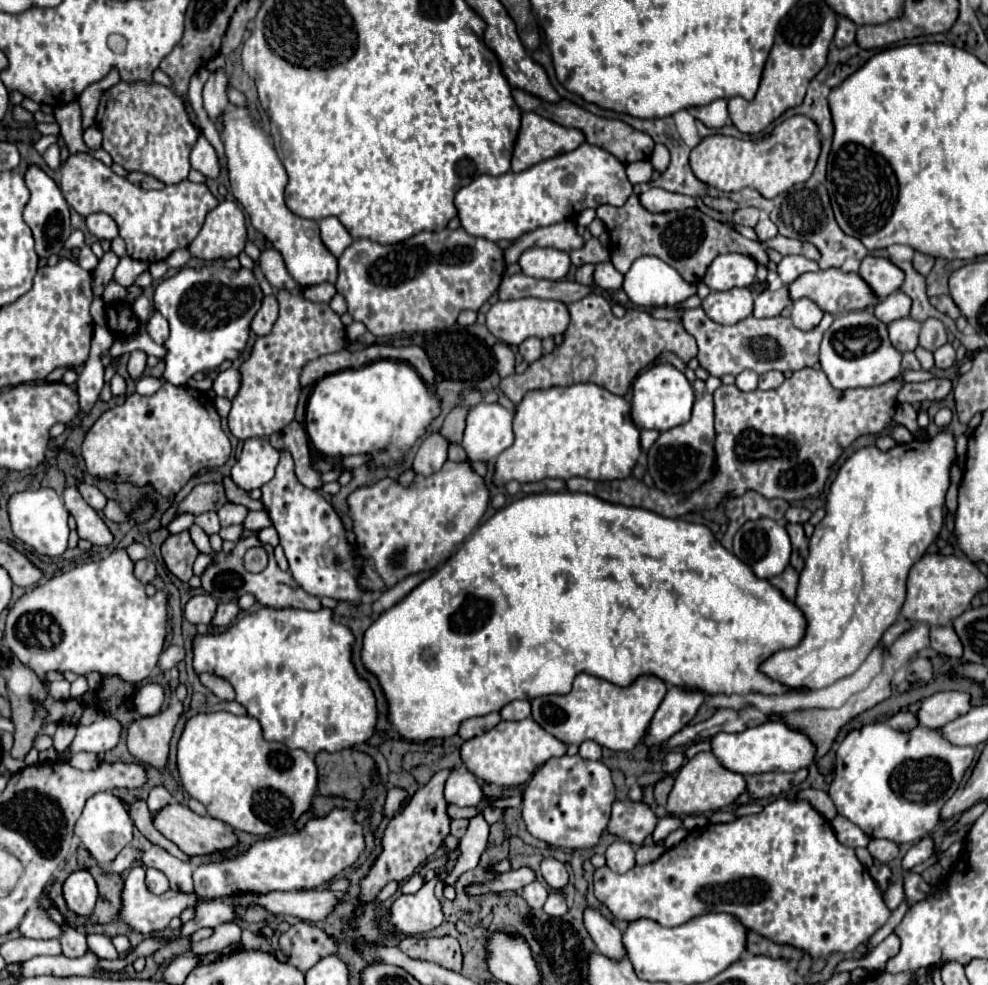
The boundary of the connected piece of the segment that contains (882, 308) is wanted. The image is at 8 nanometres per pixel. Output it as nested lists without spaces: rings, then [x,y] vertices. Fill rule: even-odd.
[[[894,291],[892,295],[888,295],[886,299],[882,299],[880,303],[874,305],[874,315],[876,315],[876,319],[880,319],[882,323],[888,325],[896,319],[908,317],[910,305],[912,305],[912,299],[908,295],[904,295],[902,291]]]

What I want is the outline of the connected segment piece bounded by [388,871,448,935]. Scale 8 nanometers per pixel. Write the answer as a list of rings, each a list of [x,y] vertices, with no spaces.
[[[440,871],[434,879],[426,881],[424,887],[414,895],[402,895],[390,907],[388,921],[394,931],[402,931],[404,935],[418,935],[424,931],[432,931],[442,923],[442,907],[434,895],[434,885],[444,881],[448,871]]]

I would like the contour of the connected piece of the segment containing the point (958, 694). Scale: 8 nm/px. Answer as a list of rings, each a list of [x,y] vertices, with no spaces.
[[[940,691],[922,701],[918,719],[922,727],[938,729],[970,711],[970,695],[964,691]]]

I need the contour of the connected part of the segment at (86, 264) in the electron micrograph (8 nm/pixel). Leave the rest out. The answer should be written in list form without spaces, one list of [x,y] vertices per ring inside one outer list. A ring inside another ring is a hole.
[[[86,245],[86,247],[82,247],[82,251],[80,251],[80,257],[78,257],[78,265],[80,267],[84,267],[86,271],[94,271],[96,269],[96,265],[98,265],[98,257],[92,253],[92,249]]]

